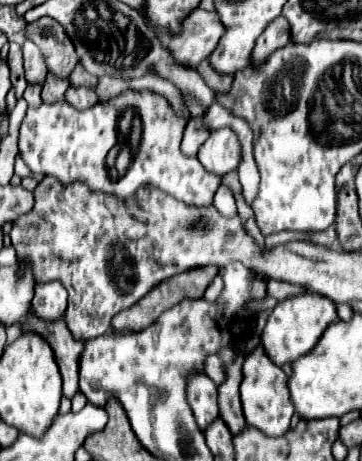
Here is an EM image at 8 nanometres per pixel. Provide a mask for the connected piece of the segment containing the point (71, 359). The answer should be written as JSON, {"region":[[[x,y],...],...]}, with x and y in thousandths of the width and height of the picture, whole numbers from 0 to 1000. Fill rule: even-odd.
{"region":[[[80,672],[75,690],[52,694],[52,703],[58,703],[58,720],[113,725],[135,742],[152,768],[152,785],[174,816],[174,859],[202,863],[207,850],[218,846],[213,816],[218,816],[218,768],[229,759],[229,742],[213,742],[196,729],[174,694],[135,698],[135,694],[97,685],[91,672]]]}

